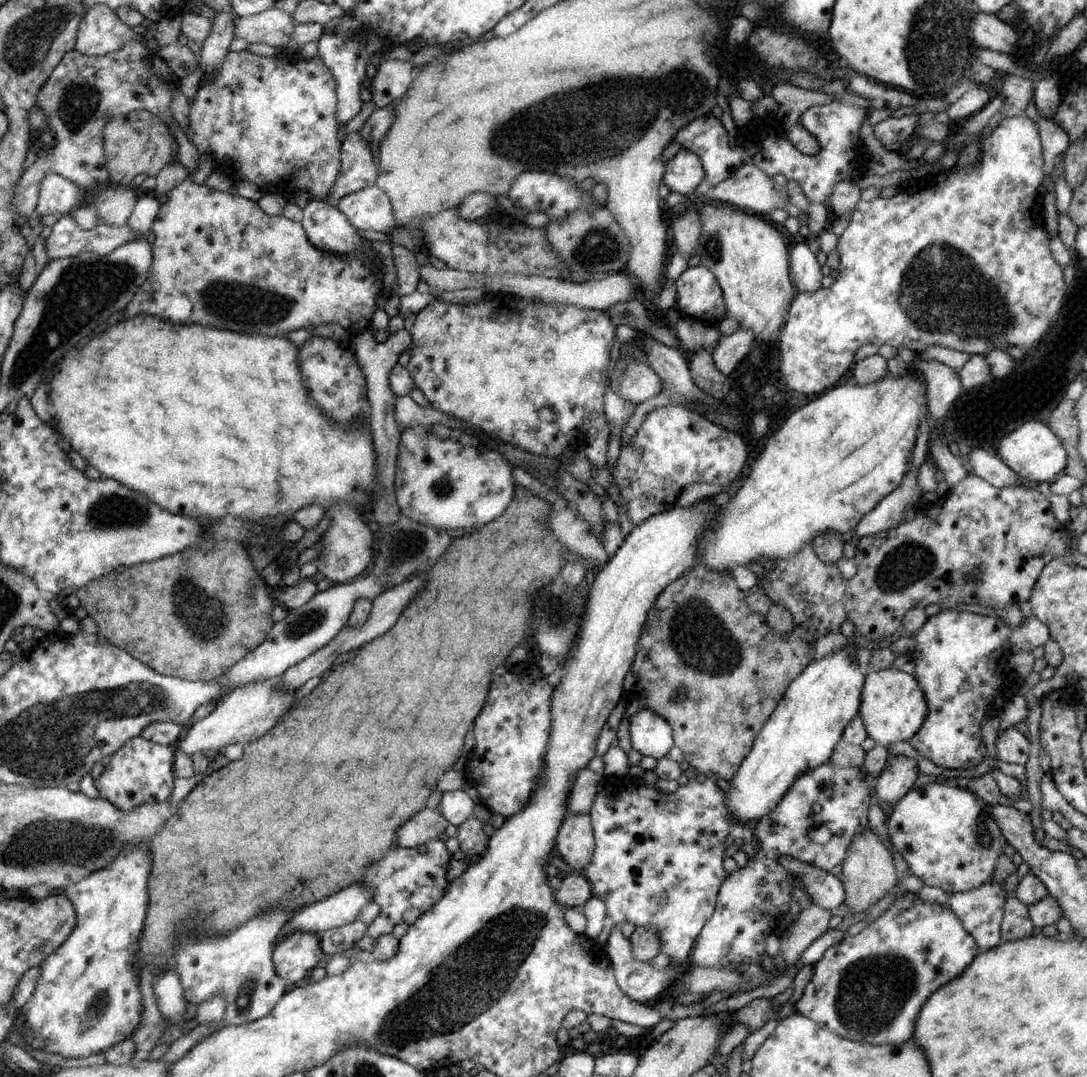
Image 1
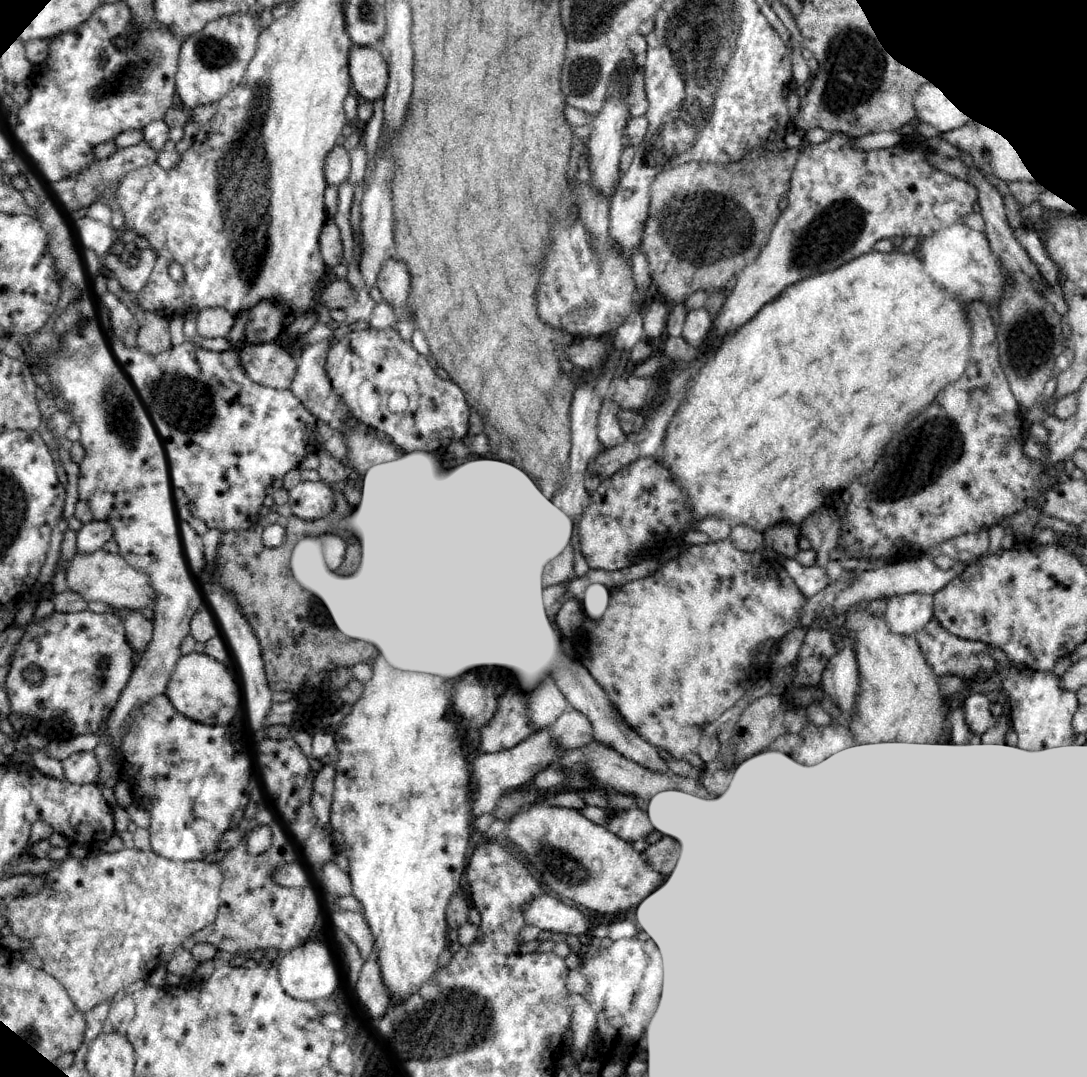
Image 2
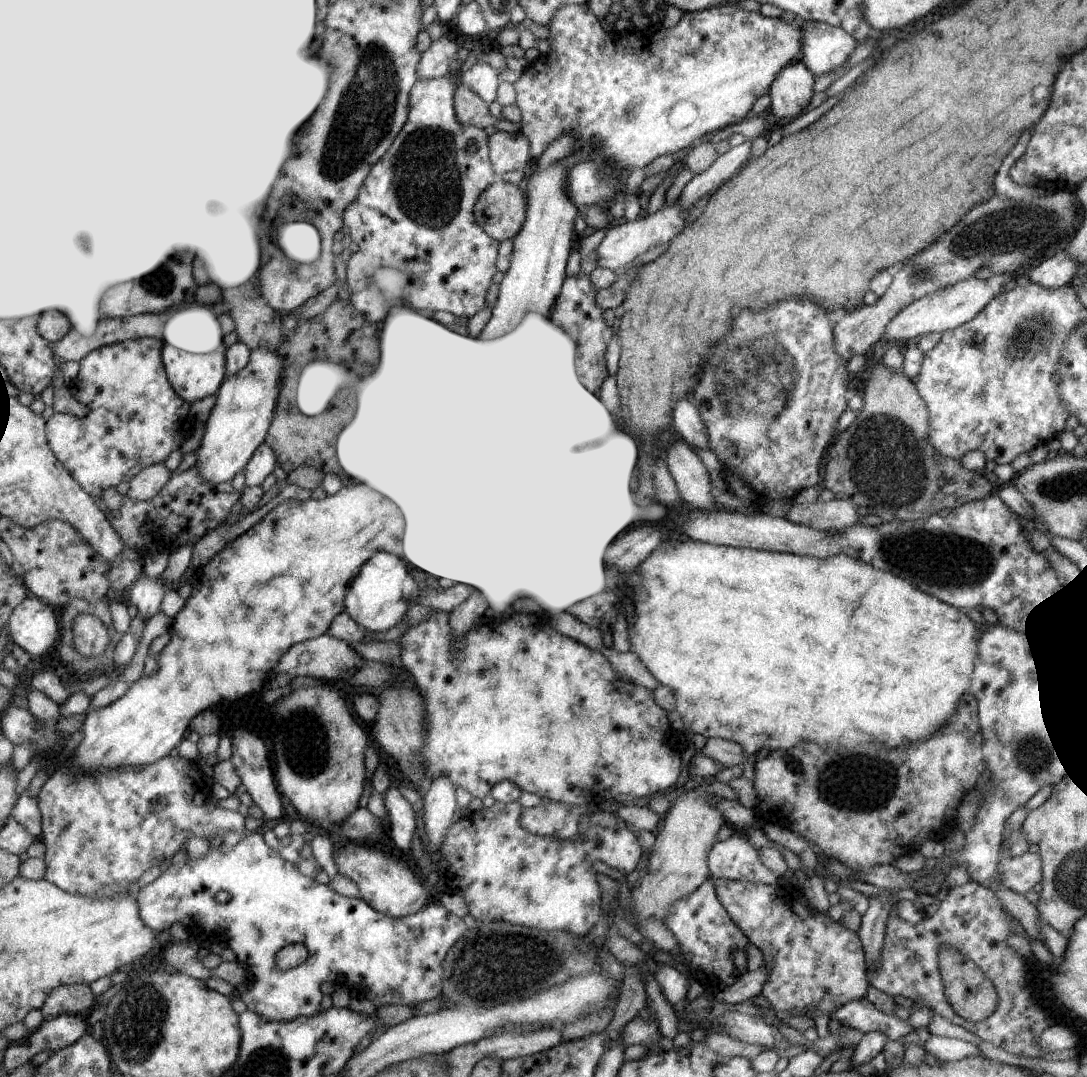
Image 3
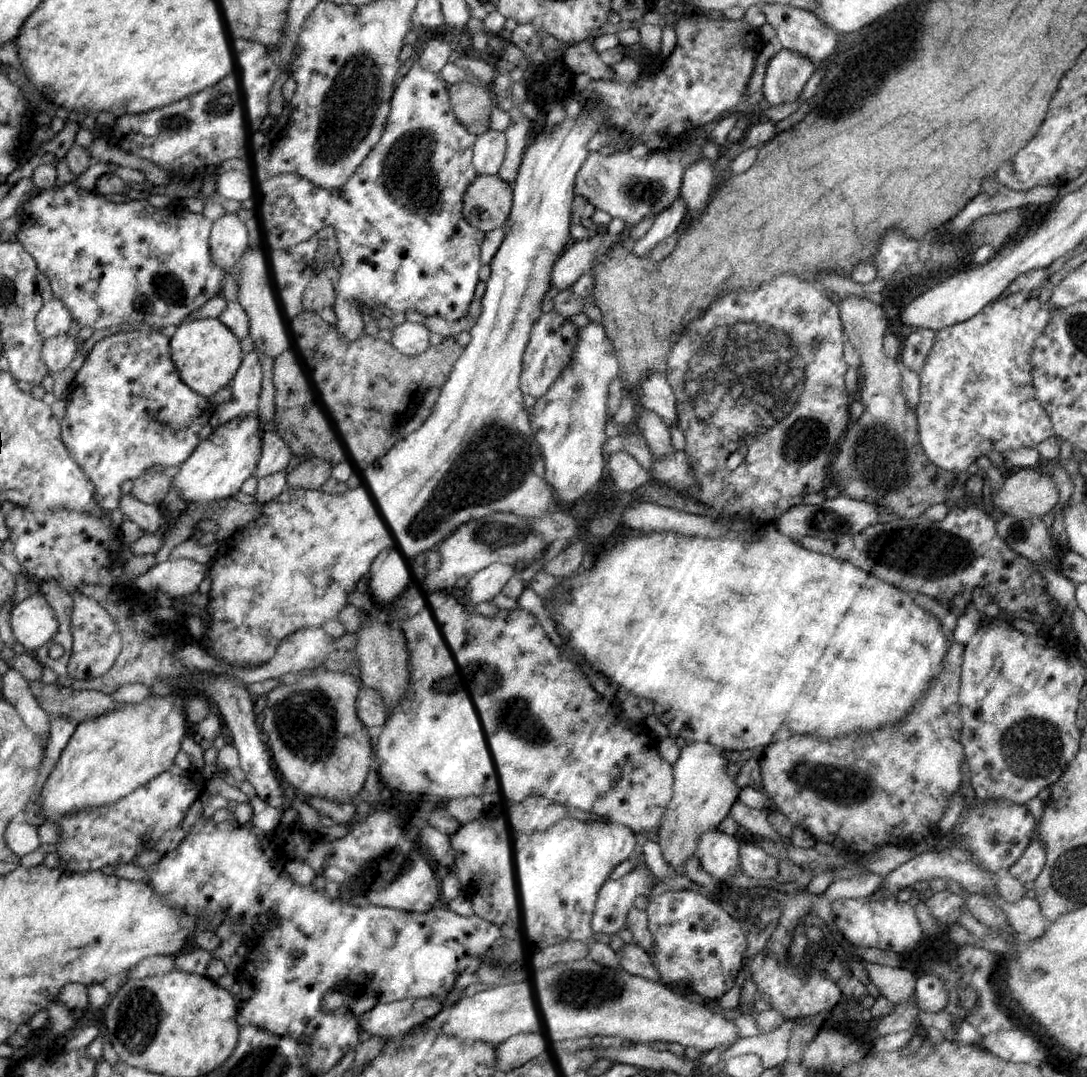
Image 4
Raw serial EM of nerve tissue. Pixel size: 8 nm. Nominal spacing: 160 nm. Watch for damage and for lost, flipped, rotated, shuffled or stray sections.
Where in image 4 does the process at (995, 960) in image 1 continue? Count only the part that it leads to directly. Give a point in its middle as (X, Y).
(140, 28)

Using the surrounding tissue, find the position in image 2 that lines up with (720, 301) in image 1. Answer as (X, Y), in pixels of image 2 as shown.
(604, 829)

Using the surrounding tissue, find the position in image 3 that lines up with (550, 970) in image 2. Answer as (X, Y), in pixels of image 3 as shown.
(229, 826)

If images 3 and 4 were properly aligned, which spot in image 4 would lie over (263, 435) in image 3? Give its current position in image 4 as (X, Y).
(278, 430)

